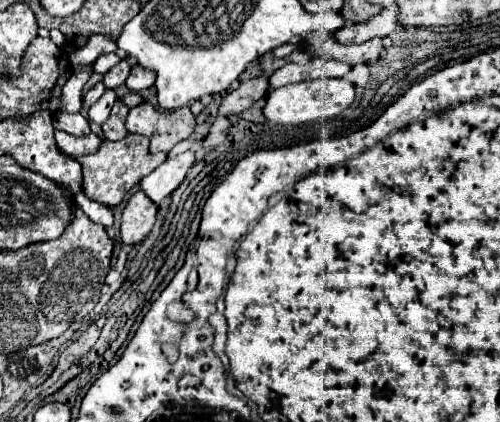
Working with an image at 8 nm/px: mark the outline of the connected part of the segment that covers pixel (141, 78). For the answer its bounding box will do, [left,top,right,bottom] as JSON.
[125,64,155,92]

